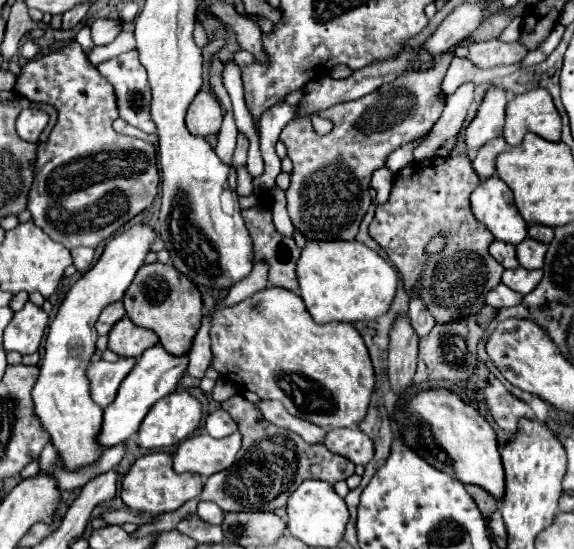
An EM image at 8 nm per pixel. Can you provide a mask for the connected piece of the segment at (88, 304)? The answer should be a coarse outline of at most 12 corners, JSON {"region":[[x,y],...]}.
{"region":[[156,232],[110,238],[48,328],[32,398],[66,470],[102,454],[86,368]]}

